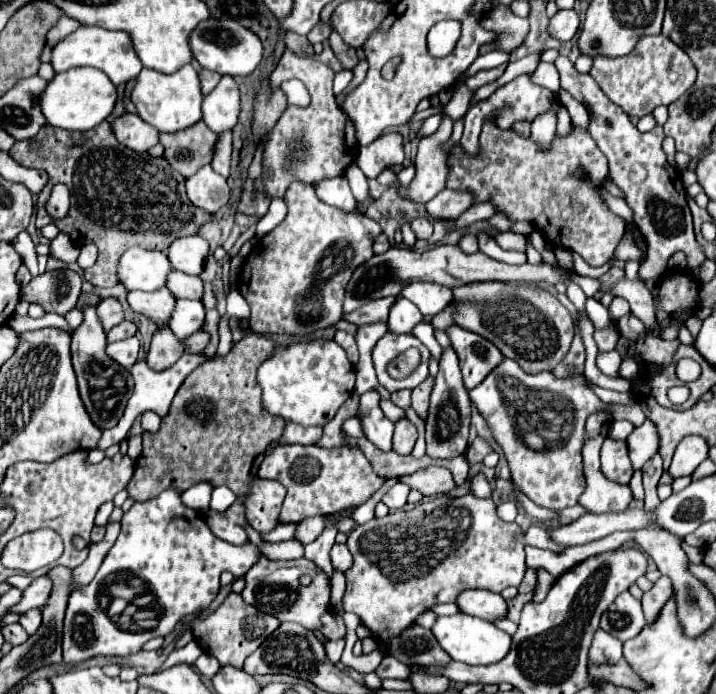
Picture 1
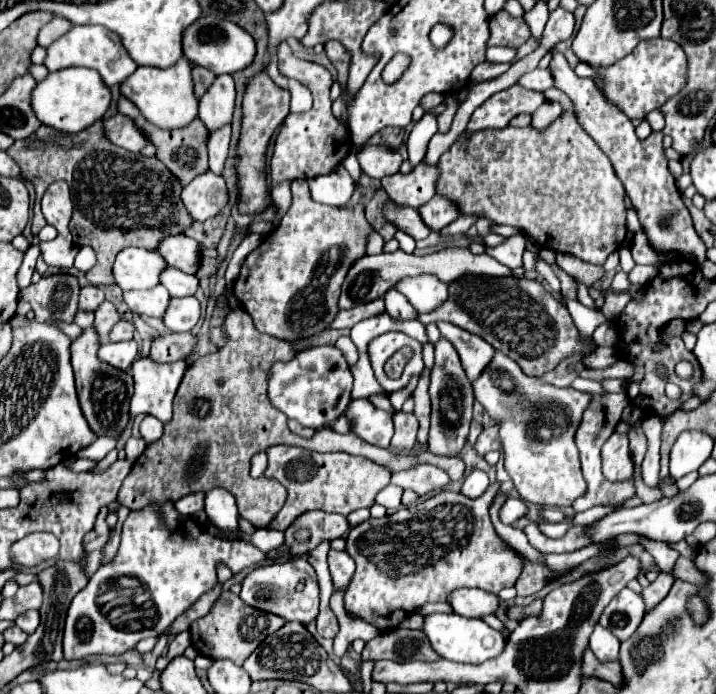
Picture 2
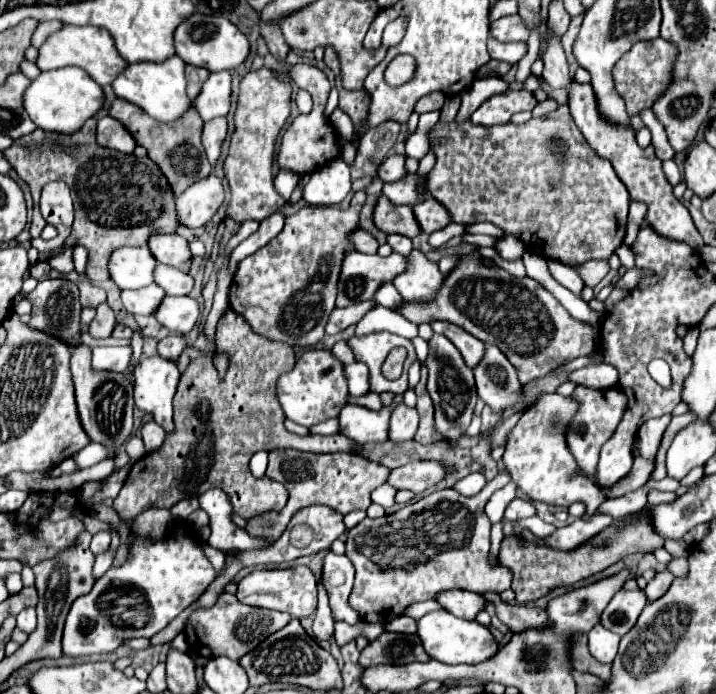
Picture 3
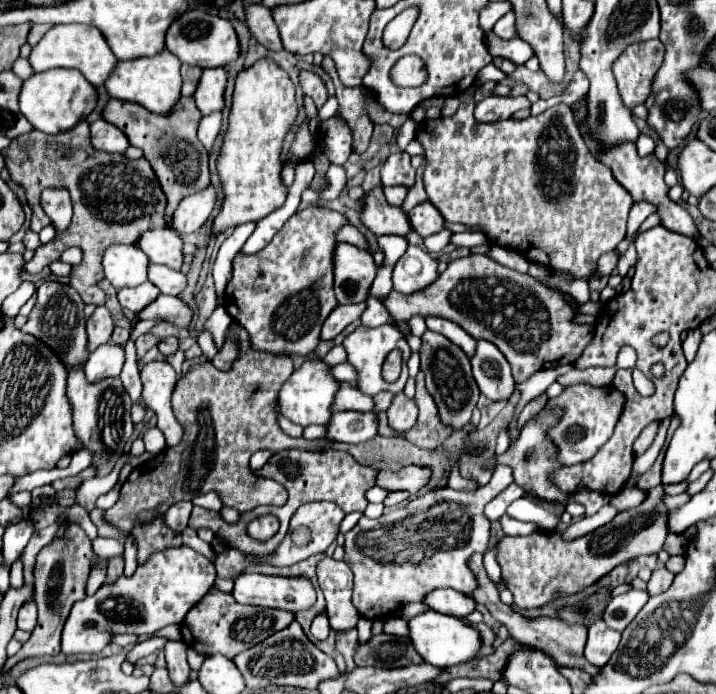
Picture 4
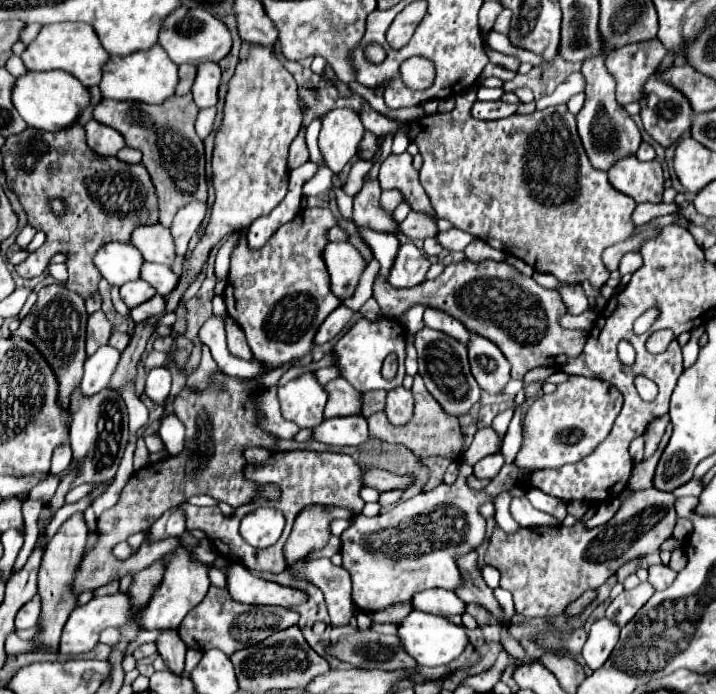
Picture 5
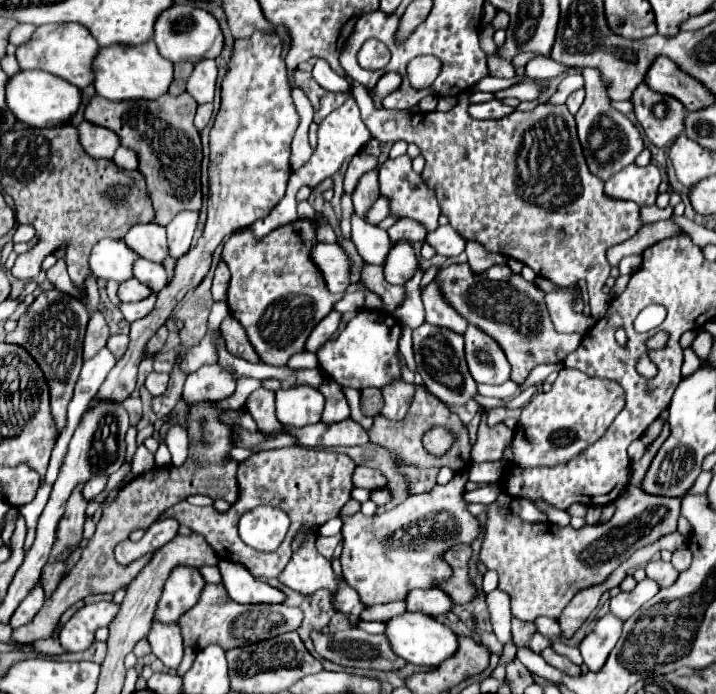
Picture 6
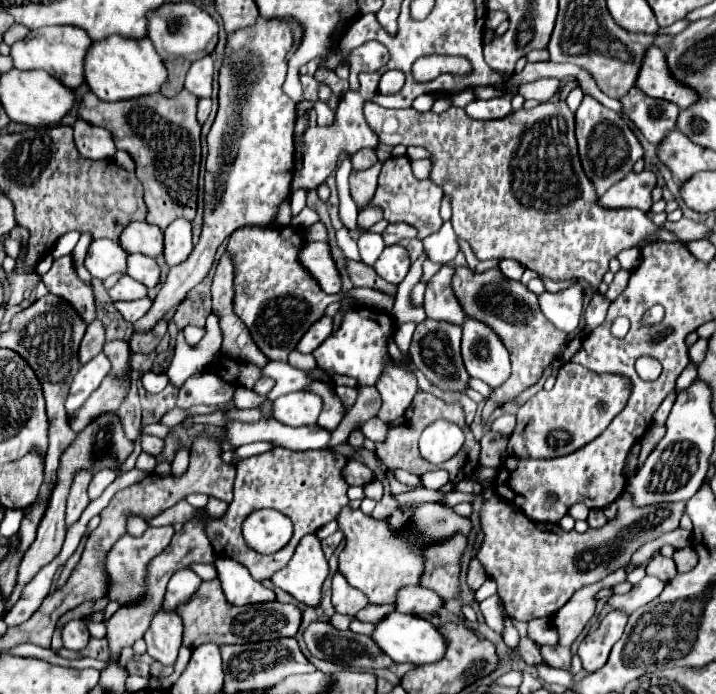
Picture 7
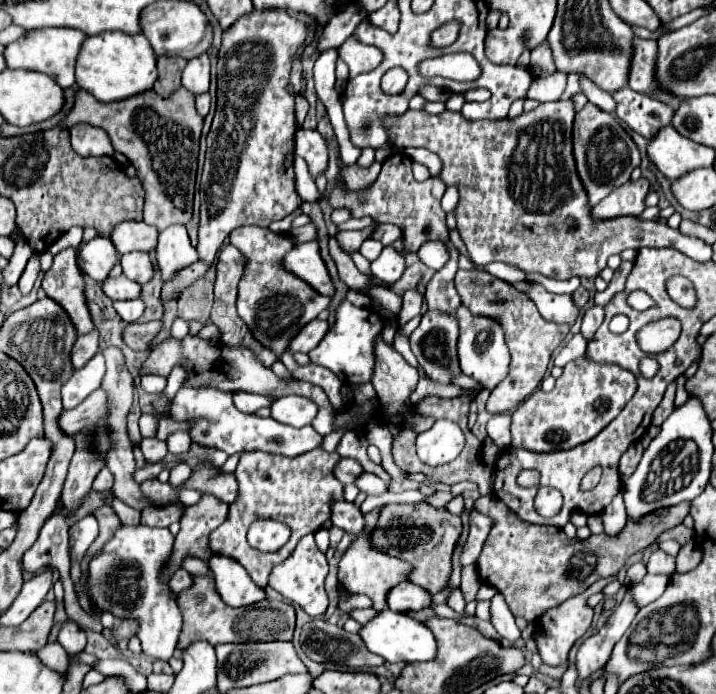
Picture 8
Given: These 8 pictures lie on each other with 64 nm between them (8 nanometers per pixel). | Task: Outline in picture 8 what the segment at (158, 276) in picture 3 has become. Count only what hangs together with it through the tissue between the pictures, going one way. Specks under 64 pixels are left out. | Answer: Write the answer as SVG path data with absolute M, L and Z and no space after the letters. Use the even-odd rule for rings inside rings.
M128 252L120 260L122 260L122 270L130 280L144 284L152 278L152 262L146 252Z

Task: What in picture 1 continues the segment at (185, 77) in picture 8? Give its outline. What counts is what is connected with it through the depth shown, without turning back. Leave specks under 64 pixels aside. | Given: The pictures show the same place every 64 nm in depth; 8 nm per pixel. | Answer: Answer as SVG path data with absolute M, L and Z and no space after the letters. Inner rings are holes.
M222 76L218 86L204 96L202 102L202 120L206 126L220 134L224 130L232 130L238 122L240 114L240 92L232 76Z

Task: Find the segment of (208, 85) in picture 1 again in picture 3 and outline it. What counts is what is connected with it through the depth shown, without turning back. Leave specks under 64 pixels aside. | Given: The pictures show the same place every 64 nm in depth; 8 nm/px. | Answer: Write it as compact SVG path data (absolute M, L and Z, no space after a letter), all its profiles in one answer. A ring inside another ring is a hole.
M186 66L188 94L198 94L206 78L208 78L208 70L204 70L204 68L198 68L198 66Z

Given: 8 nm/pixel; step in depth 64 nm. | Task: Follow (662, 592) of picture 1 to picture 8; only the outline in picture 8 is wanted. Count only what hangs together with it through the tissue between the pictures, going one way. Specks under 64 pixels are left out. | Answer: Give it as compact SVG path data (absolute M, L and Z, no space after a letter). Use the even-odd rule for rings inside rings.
M654 550L646 566L650 574L674 574L674 558L662 550Z

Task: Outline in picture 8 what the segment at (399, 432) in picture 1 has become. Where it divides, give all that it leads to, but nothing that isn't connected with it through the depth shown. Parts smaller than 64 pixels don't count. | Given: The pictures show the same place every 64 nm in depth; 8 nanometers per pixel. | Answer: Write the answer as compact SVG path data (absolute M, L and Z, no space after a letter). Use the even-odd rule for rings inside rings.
M380 336L376 340L376 368L370 382L378 398L384 400L388 416L398 418L410 406L410 394L418 384L418 370Z

